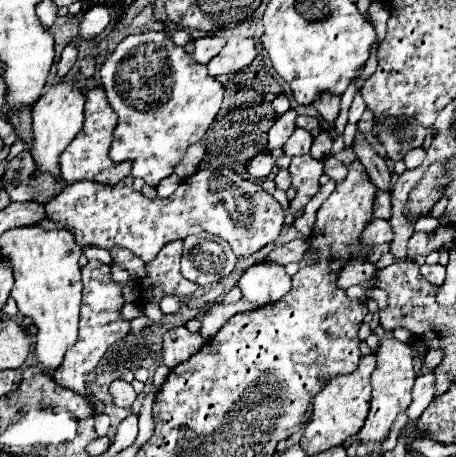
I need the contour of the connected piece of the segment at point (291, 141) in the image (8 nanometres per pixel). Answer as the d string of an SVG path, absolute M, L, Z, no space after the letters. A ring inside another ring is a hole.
M296 128L294 134L288 138L288 142L284 144L284 154L286 156L302 156L302 154L308 154L310 152L310 146L312 146L314 138L308 130L302 130L302 128Z

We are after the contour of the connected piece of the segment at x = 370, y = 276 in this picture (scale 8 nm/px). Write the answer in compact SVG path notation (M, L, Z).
M352 260L346 264L338 276L338 286L348 290L350 286L362 286L368 288L374 280L374 274L378 272L376 264L370 264L366 260Z

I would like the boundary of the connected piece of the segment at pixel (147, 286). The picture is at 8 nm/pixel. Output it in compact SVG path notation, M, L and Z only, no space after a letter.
M174 240L166 244L152 262L146 264L148 276L140 280L144 302L160 302L166 294L176 294L184 298L196 292L198 286L194 282L188 282L180 274L180 256L182 242Z

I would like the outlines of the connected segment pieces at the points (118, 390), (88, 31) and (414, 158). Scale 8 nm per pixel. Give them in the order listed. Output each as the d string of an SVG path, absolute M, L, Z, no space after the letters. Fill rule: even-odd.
M114 380L110 384L110 394L112 394L112 402L120 408L130 408L136 400L136 392L134 392L132 384L128 384L124 380Z
M94 6L90 8L90 12L86 12L80 20L80 36L84 40L96 38L106 26L110 24L110 16L108 16L108 8L106 6Z
M416 148L416 150L410 150L410 152L406 154L404 162L406 162L408 168L418 168L418 166L422 164L424 156L426 156L426 150L424 150L424 148Z

